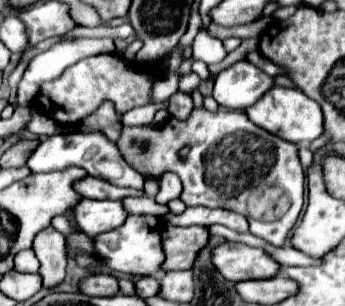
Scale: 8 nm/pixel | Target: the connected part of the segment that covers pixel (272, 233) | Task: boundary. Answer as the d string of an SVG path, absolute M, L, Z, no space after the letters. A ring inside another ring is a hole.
M195 108L193 114L187 118L187 122L169 118L163 126L155 126L155 128L145 128L145 126L123 126L121 138L117 142L121 154L125 156L125 160L137 168L143 176L155 176L157 180L161 178L163 172L175 172L181 182L183 182L183 192L181 192L181 200L187 206L207 206L207 208L227 208L227 210L235 210L241 212L249 218L249 230L251 234L255 234L257 238L269 242L271 246L289 246L291 244L291 228L295 226L301 206L303 206L303 192L305 192L305 174L301 168L301 162L297 158L297 146L281 140L279 136L269 134L267 130L263 130L261 126L249 122L247 114L241 110L225 110L221 108L219 112L209 112L205 108ZM143 144L147 144L147 154L143 152ZM183 146L189 146L189 154L185 160L181 160L177 154ZM259 184L267 184L267 186L279 186L289 194L289 210L285 212L283 218L279 220L255 220L249 216L247 212L247 198L251 194L251 190Z

